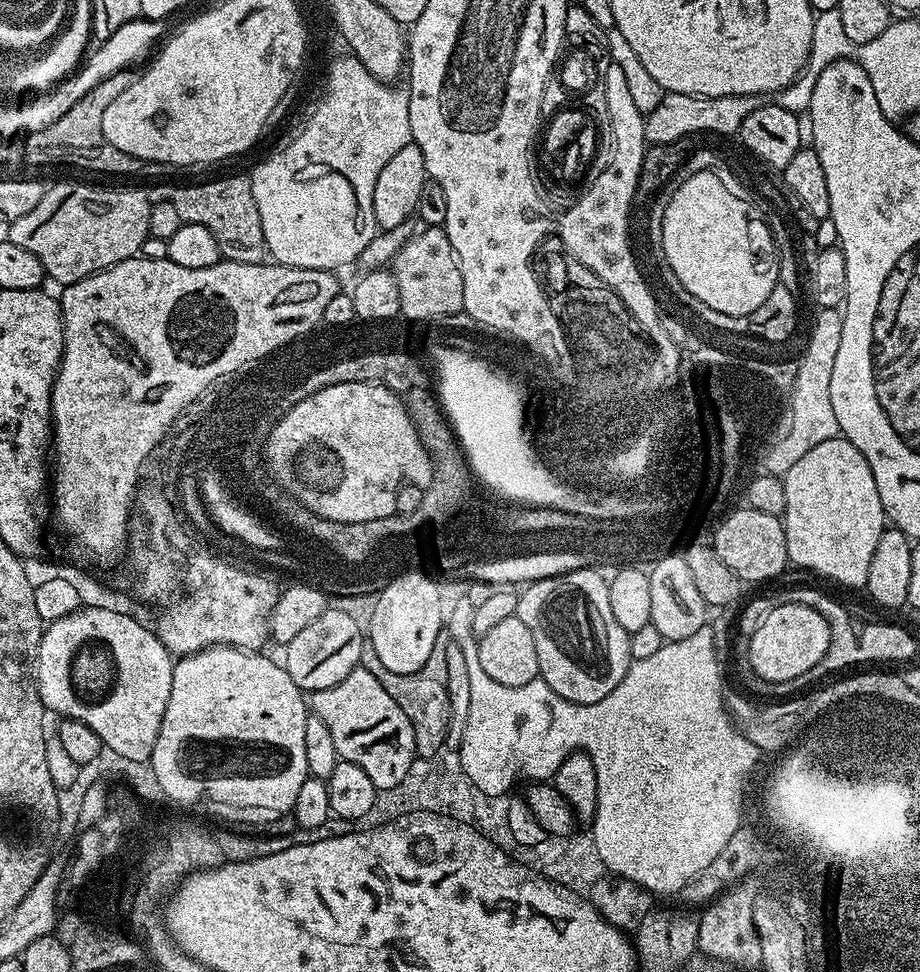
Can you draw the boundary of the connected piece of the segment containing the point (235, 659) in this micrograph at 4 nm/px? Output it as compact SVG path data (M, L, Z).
M217 646L204 648L193 656L181 656L173 663L170 698L166 702L166 714L158 730L158 738L152 747L151 764L167 799L171 803L176 803L178 807L193 808L196 812L217 816L220 820L233 820L236 824L272 824L275 820L287 817L291 813L294 798L298 798L302 782L306 782L310 775L306 762L306 726L310 719L310 708L306 703L305 693L301 692L300 687L293 682L288 671L277 661L275 664L270 657L260 655L264 654L256 650Z

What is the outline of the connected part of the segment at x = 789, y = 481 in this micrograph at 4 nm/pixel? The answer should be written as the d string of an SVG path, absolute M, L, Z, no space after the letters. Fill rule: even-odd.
M837 438L818 442L814 450L810 450L803 458L798 458L794 466L790 466L782 479L786 490L786 510L782 523L789 561L800 568L809 568L836 584L863 589L868 583L874 546L878 546L878 538L882 538L886 527L882 498L878 498L878 486L874 486L874 474L866 458L862 458L860 451L849 440Z

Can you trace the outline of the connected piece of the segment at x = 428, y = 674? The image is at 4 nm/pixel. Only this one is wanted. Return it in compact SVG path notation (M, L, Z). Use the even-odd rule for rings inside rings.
M435 641L434 650L430 650L430 658L426 658L426 662L418 670L414 670L414 674L394 674L394 670L386 670L386 666L382 666L382 662L378 662L378 654L374 654L374 646L372 644L365 643L364 645L364 660L359 664L359 667L370 670L370 674L374 674L374 678L378 678L378 682L382 682L382 687L386 690L386 694L390 694L390 698L394 698L394 702L398 702L398 707L402 709L402 714L406 714L406 718L410 718L410 726L414 726L414 746L416 747L417 757L436 758L445 751L444 743L446 742L447 724L450 718L450 699L447 693L446 648L447 644L440 644Z

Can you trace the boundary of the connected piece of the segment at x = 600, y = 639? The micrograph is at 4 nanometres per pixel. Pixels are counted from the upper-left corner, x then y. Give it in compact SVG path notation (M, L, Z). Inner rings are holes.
M587 567L534 581L516 598L515 616L530 629L530 635L534 637L534 650L538 650L539 679L544 680L546 686L554 690L554 694L575 704L602 702L602 698L606 698L606 694L610 694L610 690L614 690L618 682L622 682L622 678L626 678L628 668L633 662L630 634L622 630L622 626L618 626L614 613L610 610L608 580L600 577L596 571L595 567Z

